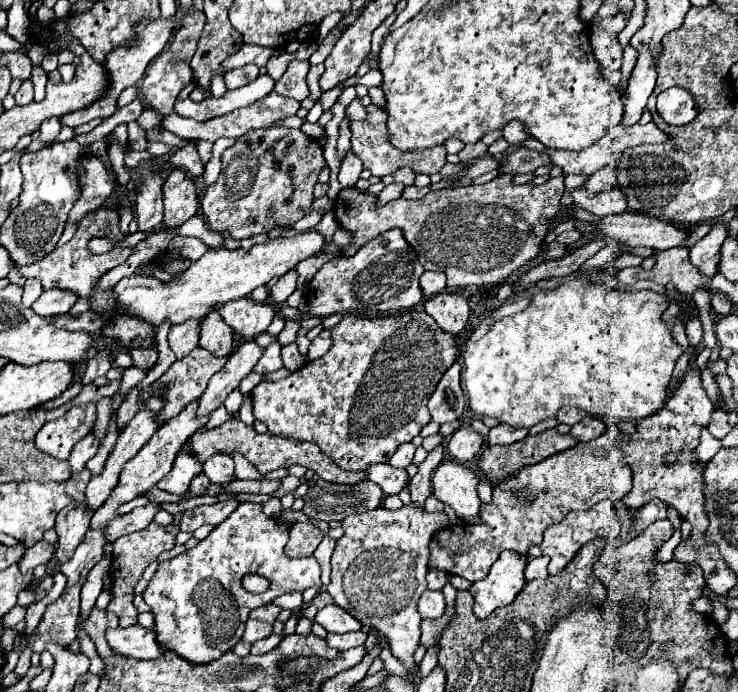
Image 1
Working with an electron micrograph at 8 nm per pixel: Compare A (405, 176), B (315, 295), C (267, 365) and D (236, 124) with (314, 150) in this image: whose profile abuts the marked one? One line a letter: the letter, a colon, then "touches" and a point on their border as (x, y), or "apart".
A: apart
B: apart
C: apart
D: touches (255, 130)

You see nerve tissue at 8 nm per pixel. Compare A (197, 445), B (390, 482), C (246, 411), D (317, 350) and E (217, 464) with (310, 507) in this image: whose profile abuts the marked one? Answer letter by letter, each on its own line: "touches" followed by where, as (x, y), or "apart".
A: touches (340, 483)
B: touches (377, 485)
C: apart
D: apart
E: apart

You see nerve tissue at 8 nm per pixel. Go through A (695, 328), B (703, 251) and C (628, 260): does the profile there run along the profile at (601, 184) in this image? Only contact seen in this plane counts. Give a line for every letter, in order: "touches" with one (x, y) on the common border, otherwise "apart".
A: apart
B: apart
C: apart

